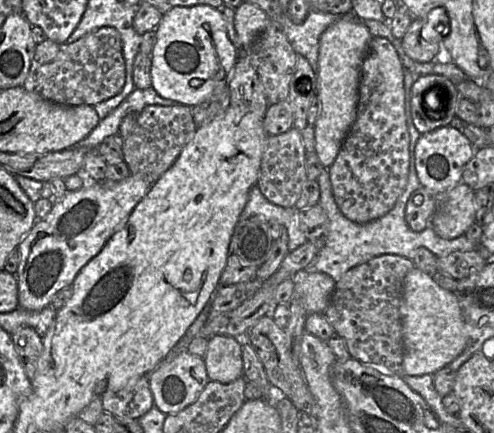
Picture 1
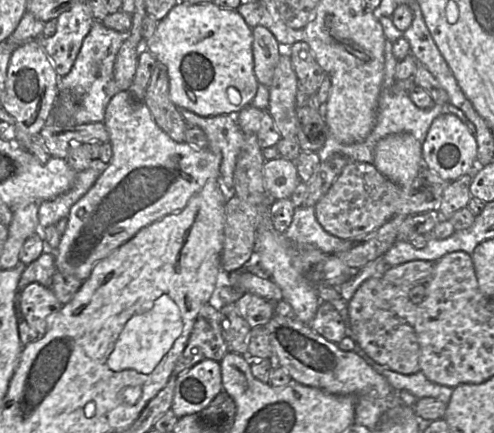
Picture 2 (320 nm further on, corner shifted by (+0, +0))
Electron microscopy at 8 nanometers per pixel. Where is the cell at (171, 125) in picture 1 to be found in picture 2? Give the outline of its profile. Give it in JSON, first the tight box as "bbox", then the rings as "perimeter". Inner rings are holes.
{"bbox":[143,61,186,143],"perimeter":[[[156,61],[143,99],[158,127],[177,143],[185,142],[186,121],[169,96],[167,67]]]}

